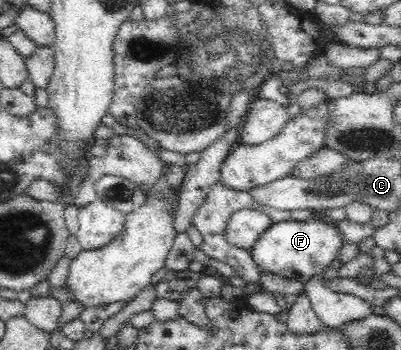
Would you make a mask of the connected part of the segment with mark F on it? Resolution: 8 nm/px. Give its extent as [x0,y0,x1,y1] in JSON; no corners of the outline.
[249,217,345,283]

